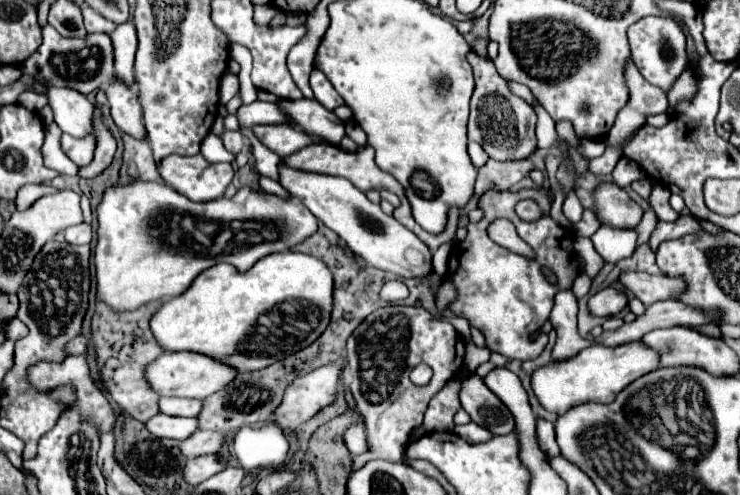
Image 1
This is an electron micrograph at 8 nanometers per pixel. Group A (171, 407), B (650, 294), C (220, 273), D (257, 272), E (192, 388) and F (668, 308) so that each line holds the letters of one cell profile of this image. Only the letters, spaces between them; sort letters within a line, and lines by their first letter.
A
B
C D
E
F

